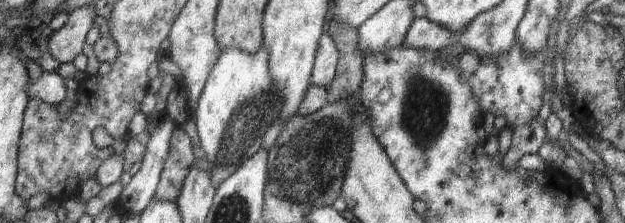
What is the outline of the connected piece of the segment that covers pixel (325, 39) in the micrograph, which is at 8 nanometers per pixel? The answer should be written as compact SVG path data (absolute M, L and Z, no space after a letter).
M325 31L318 41L310 75L311 83L328 89L336 75L337 61L337 47L329 33Z

